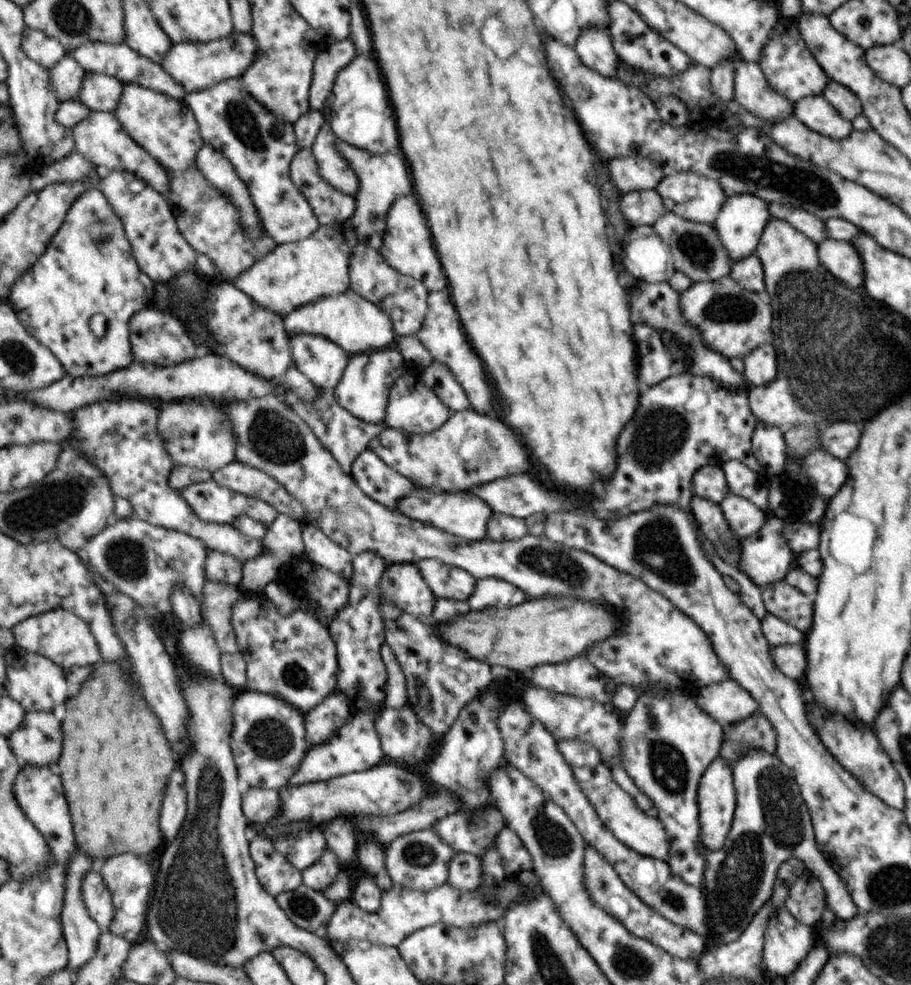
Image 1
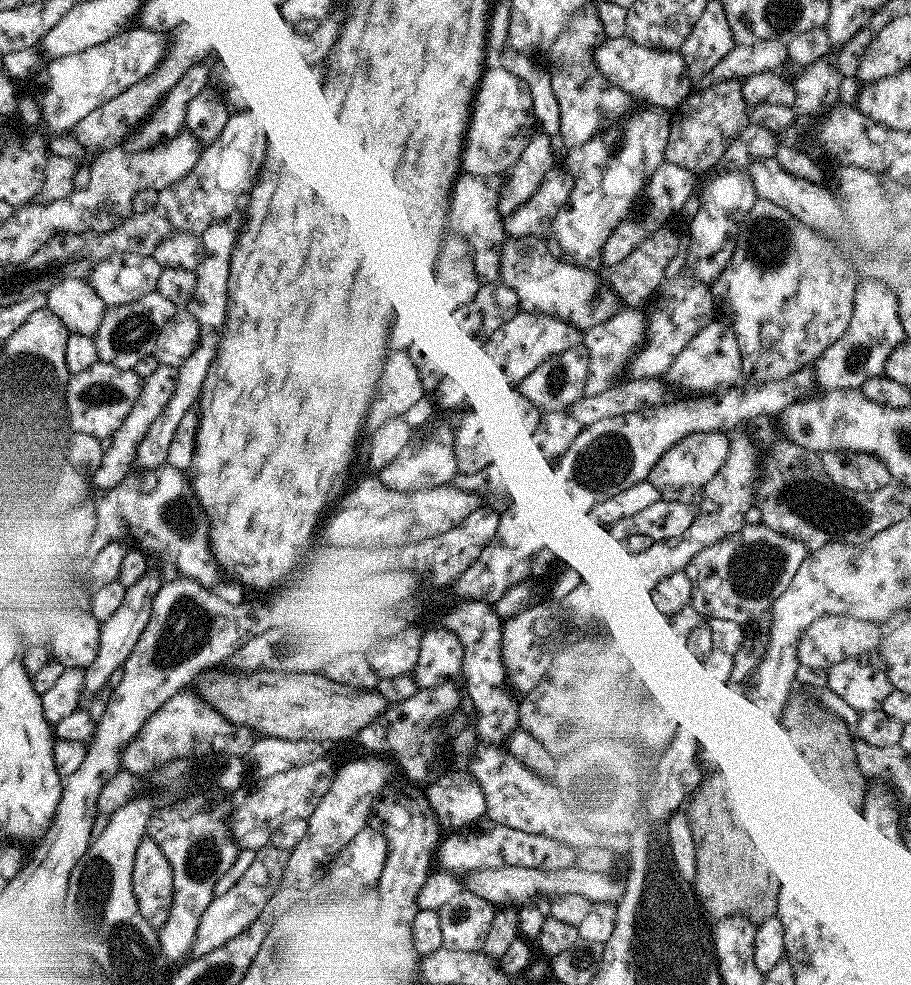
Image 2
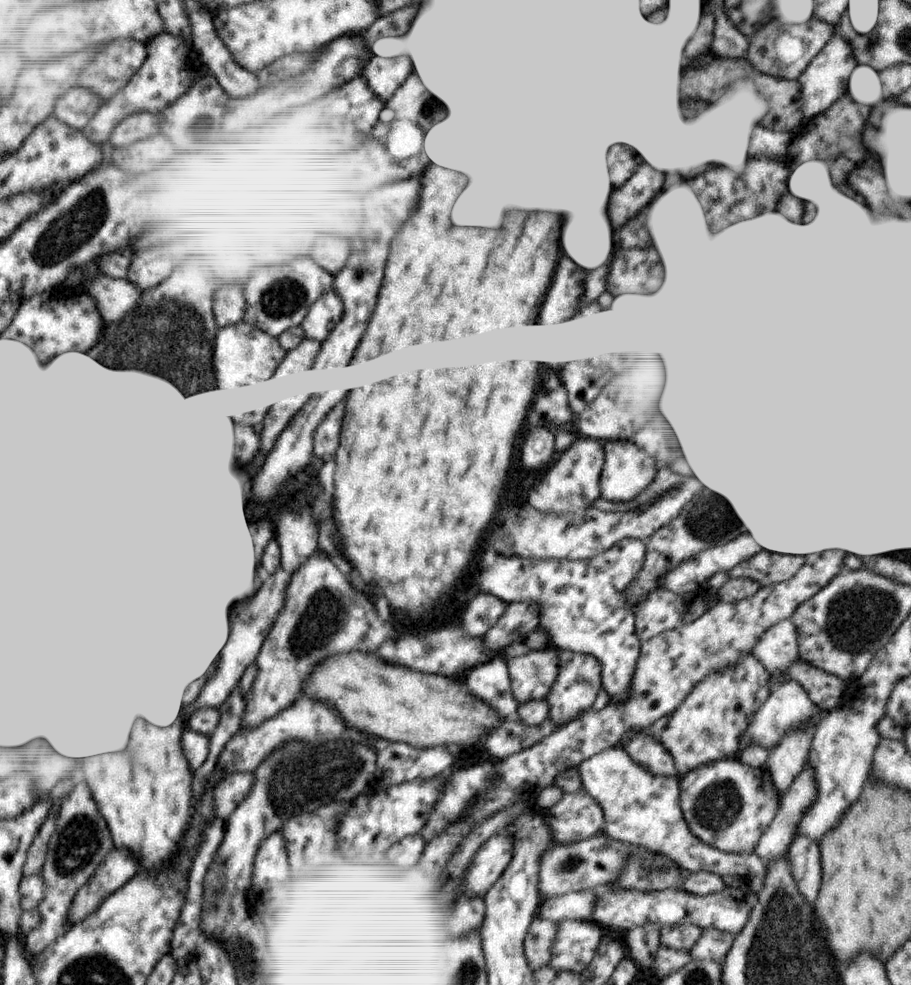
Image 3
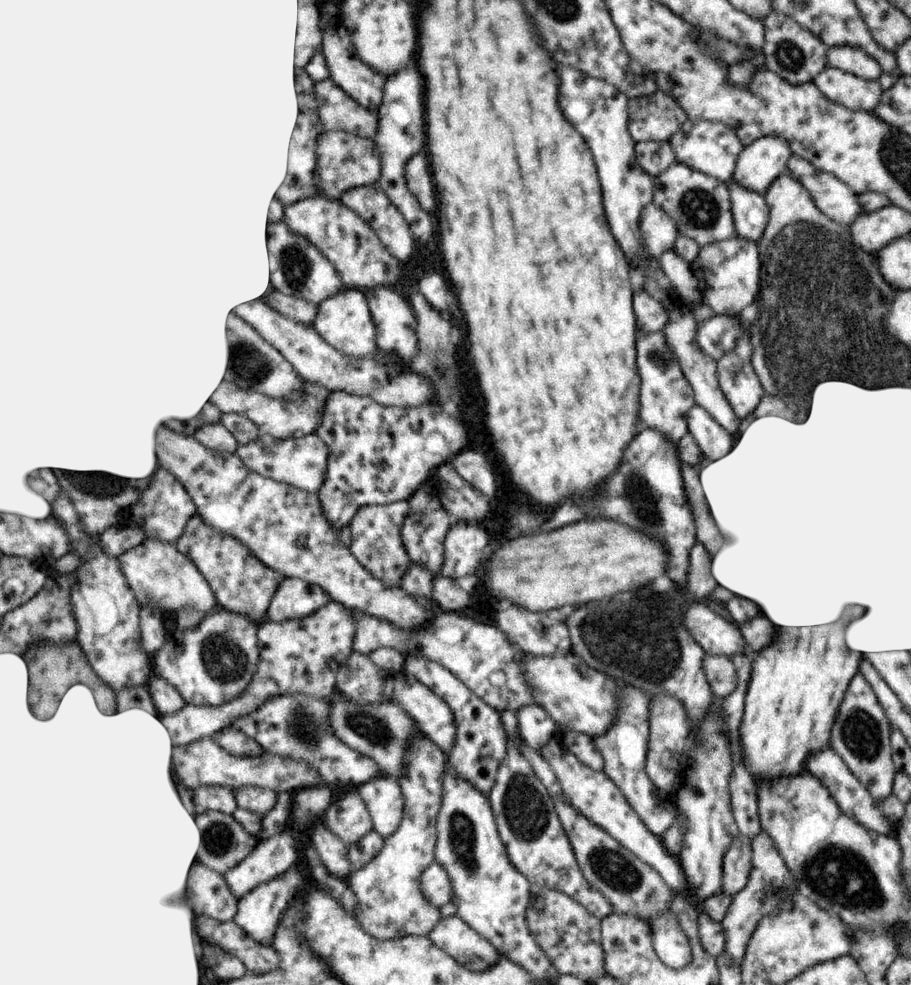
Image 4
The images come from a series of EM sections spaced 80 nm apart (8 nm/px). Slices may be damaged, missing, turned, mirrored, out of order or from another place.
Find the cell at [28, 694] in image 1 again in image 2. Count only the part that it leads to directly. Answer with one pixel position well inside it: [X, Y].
[861, 682]

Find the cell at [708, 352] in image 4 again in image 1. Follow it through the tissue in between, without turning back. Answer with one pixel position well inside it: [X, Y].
[759, 365]

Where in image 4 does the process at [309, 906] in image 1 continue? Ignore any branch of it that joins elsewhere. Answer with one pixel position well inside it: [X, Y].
[217, 842]

